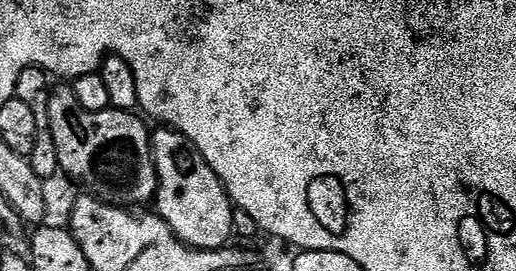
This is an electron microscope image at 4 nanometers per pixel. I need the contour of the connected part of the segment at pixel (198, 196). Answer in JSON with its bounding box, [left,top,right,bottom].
[152,127,234,250]

